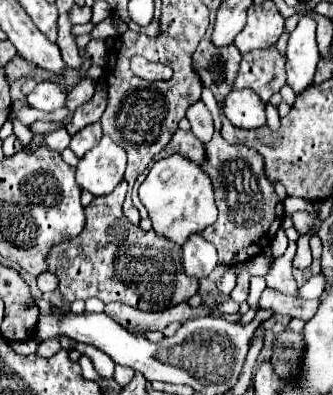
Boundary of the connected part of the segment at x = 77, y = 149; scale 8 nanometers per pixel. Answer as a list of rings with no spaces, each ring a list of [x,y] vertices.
[[[93,123],[93,125],[89,125],[89,127],[85,127],[85,129],[81,129],[79,133],[73,135],[69,149],[81,159],[91,147],[95,147],[99,143],[101,135],[103,135],[101,133],[101,123]]]

